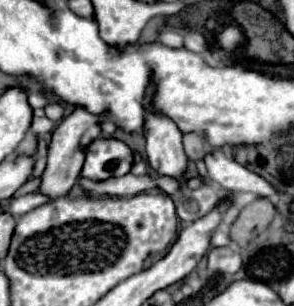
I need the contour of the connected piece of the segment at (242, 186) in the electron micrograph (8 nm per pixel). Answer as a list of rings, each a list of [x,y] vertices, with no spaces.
[[[214,151],[204,159],[208,167],[208,179],[218,183],[222,189],[232,193],[254,193],[256,197],[274,197],[274,187],[262,179],[260,175],[248,171],[232,157],[224,155],[222,151]]]

